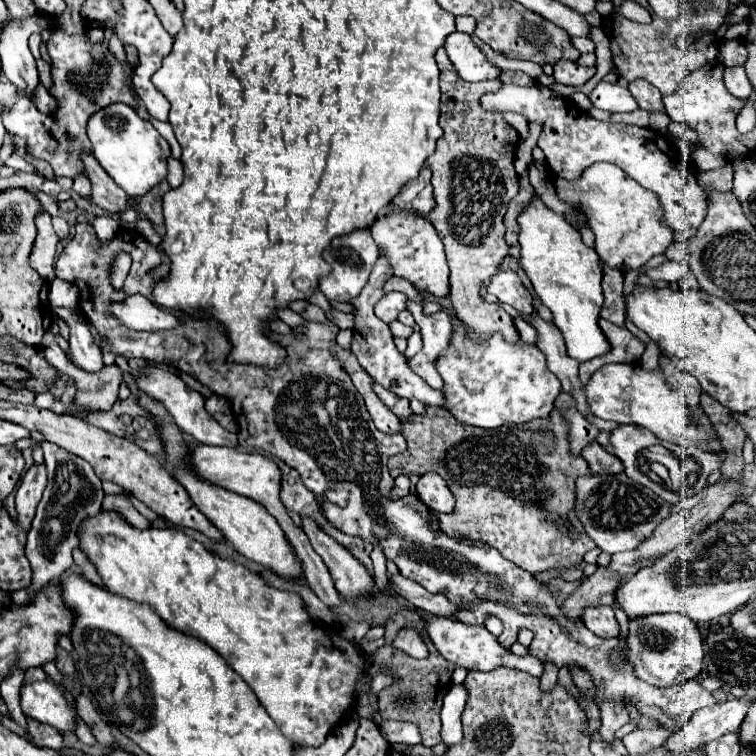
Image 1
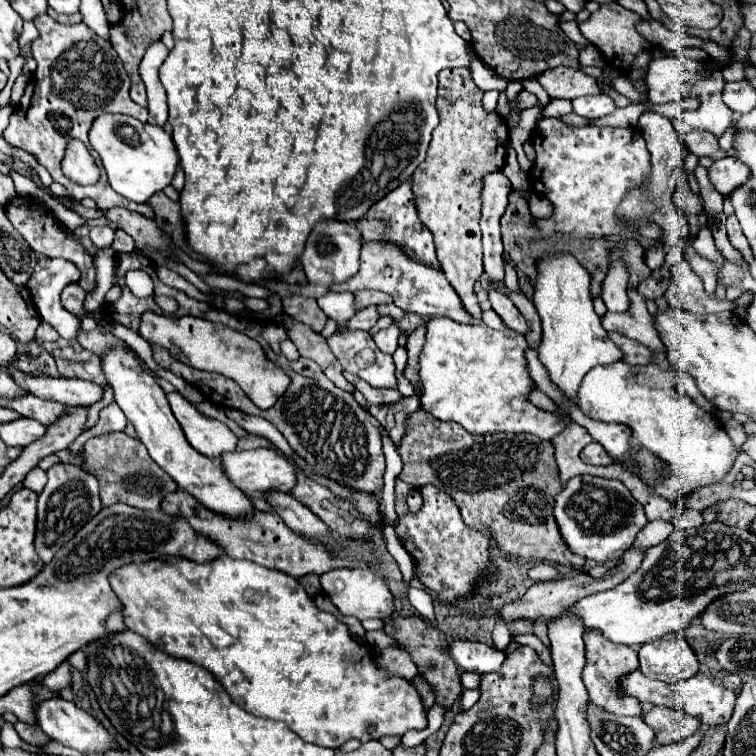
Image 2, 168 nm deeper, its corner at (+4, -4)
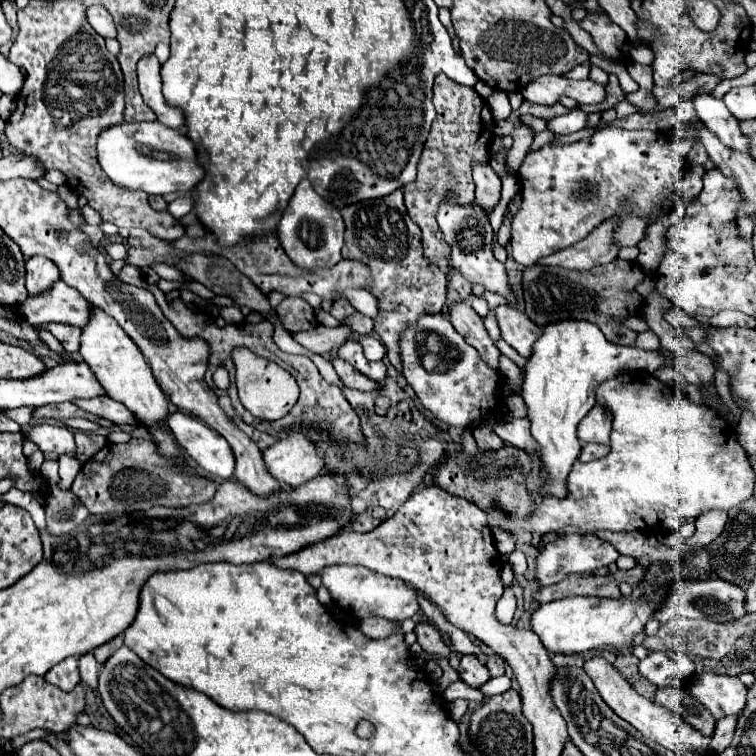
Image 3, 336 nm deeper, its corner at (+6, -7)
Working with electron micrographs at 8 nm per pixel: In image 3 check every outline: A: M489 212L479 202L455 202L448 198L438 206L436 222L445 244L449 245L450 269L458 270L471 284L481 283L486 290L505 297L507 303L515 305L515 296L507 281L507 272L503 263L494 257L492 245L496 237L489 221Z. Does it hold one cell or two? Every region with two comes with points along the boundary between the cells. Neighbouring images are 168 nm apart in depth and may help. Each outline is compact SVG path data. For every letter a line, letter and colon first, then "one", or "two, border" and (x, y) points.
A: one

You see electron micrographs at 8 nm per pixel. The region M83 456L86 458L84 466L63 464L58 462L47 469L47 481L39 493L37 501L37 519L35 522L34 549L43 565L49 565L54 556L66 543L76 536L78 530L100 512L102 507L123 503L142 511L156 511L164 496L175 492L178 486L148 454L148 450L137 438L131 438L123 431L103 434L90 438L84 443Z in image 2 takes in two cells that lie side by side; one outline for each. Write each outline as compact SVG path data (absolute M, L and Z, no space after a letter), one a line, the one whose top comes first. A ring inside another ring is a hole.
M123 431L90 438L84 443L84 469L94 473L99 482L99 495L103 507L123 503L142 511L156 511L164 496L175 492L178 486L148 454L148 450L137 438L131 438Z
M58 462L47 469L47 481L39 493L35 522L34 549L43 565L49 565L78 530L92 520L102 509L99 482L83 466Z

